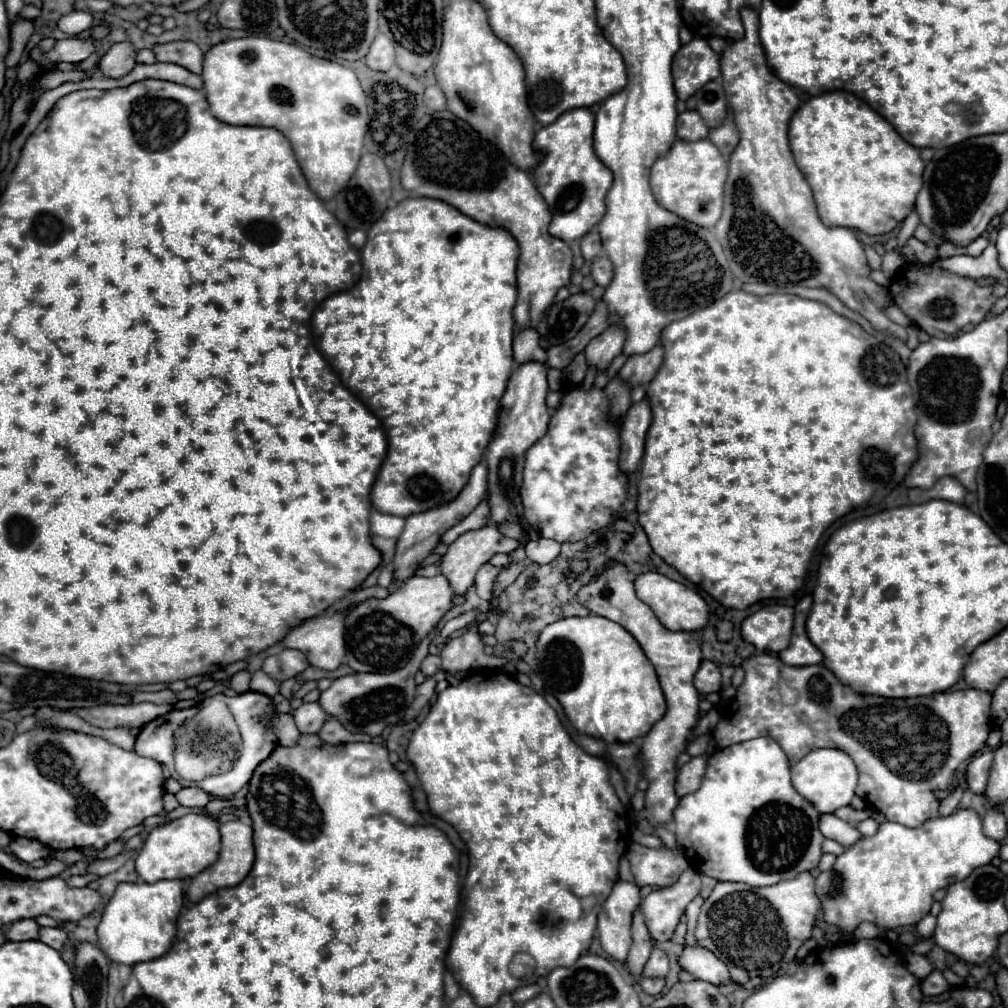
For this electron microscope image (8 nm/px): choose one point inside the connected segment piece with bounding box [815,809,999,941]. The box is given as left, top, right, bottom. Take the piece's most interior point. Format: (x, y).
(889, 879)

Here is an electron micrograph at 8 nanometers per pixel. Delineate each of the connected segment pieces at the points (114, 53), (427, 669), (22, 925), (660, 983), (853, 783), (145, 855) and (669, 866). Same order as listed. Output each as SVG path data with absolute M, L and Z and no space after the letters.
M117 43L103 55L97 69L101 71L103 77L121 79L135 67L135 61L133 61L135 53L137 51L129 43Z
M427 655L427 657L423 659L423 663L421 663L421 671L423 671L427 677L435 675L435 673L439 671L439 667L441 667L441 657L439 657L439 655Z
M19 919L7 925L5 929L5 939L7 941L27 941L27 939L37 939L37 923L35 919Z
M643 977L639 981L639 985L647 995L659 995L665 987L665 979L647 979L647 977Z
M815 749L809 755L805 755L799 763L791 767L793 787L815 805L819 813L833 813L835 809L849 805L855 797L857 787L857 767L853 759L843 753L841 749Z
M185 815L171 823L155 827L135 861L135 869L139 877L147 883L161 879L189 879L213 865L217 861L221 849L221 833L219 821L209 815Z
M631 843L625 857L631 863L631 873L639 887L673 885L689 867L683 851L671 851L667 847L651 849L639 843Z

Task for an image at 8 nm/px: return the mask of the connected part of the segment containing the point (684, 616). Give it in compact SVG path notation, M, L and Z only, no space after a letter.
M647 571L635 577L633 581L635 585L635 593L637 597L651 607L651 611L655 613L655 617L671 631L697 631L703 629L707 623L707 603L703 601L703 597L695 591L691 591L689 587L657 573L657 571Z

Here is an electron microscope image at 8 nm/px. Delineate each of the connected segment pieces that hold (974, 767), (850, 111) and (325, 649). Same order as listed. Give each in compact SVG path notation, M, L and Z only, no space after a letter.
M983 751L973 757L973 761L967 765L967 785L973 793L983 793L987 785L987 775L993 763L993 751Z
M831 91L803 103L789 123L789 145L797 167L813 189L817 213L827 227L857 229L867 235L893 231L915 207L915 197L923 185L925 163L919 149L909 145L893 125L875 113L865 101L849 91Z
M333 613L329 617L319 615L303 621L297 629L289 631L283 639L283 647L303 651L317 669L335 671L345 657L343 617L343 613Z

